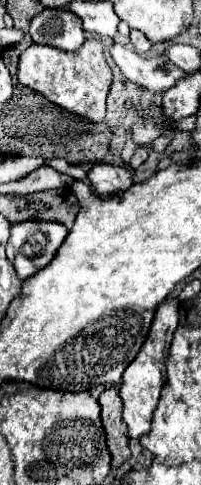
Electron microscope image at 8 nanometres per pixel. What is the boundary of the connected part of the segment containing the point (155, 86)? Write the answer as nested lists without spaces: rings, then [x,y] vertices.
[[[117,42],[111,46],[111,56],[127,80],[141,84],[153,94],[169,90],[177,80],[185,76],[183,70],[167,64],[163,58],[145,58]]]

